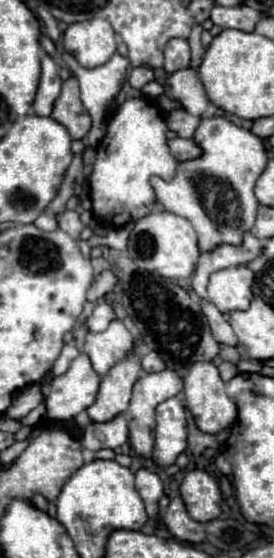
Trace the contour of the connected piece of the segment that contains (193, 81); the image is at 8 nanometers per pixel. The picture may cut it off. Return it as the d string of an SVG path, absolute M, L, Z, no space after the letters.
M180 69L172 73L166 81L166 95L180 101L190 115L200 117L208 107L208 97L194 69Z

